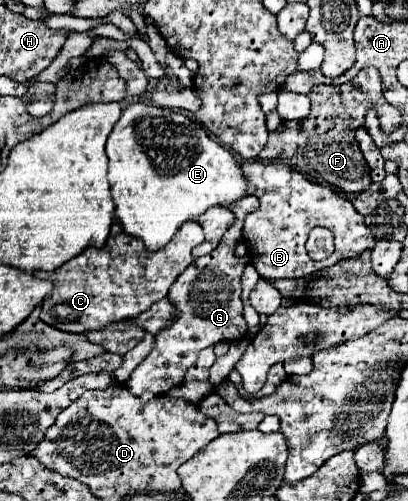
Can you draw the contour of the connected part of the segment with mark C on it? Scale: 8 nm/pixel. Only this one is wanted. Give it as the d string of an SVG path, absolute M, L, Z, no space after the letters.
M185 222L175 238L157 252L147 252L139 238L117 234L103 248L85 248L79 256L53 272L35 272L35 276L53 282L53 292L43 300L41 320L63 332L83 334L101 330L113 322L137 318L155 302L167 296L177 276L193 262L191 250L205 240L197 222Z

